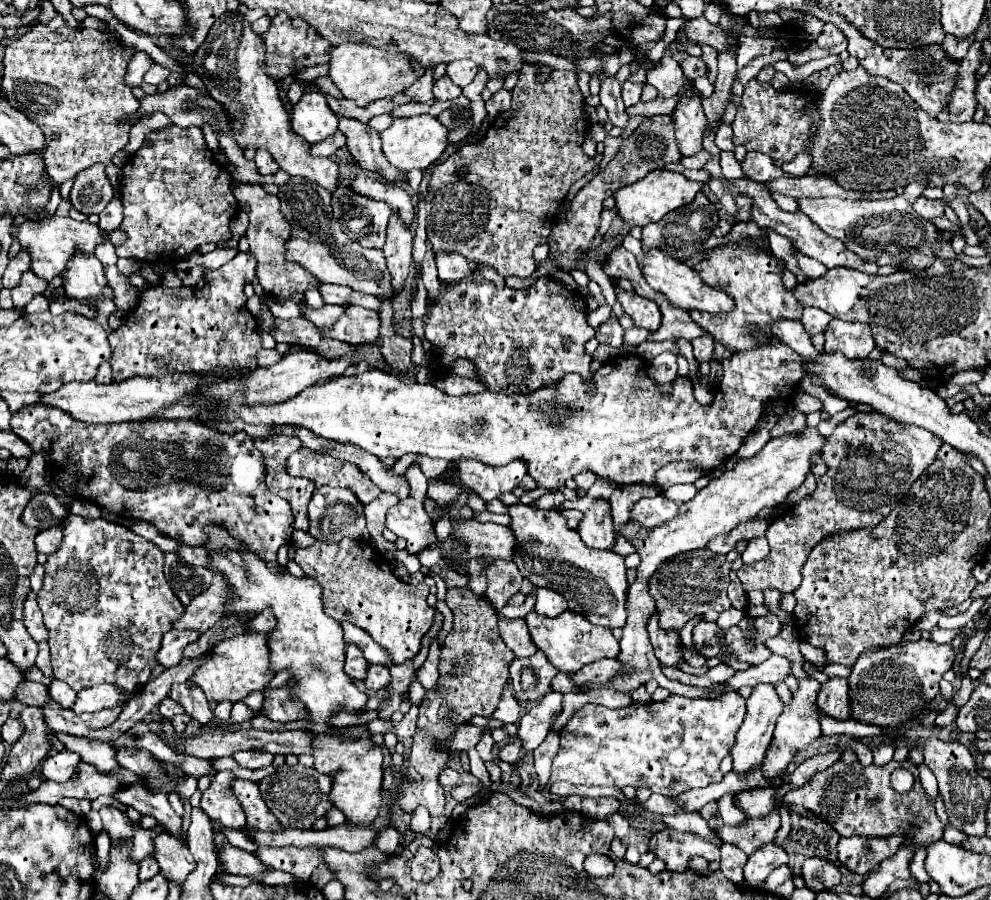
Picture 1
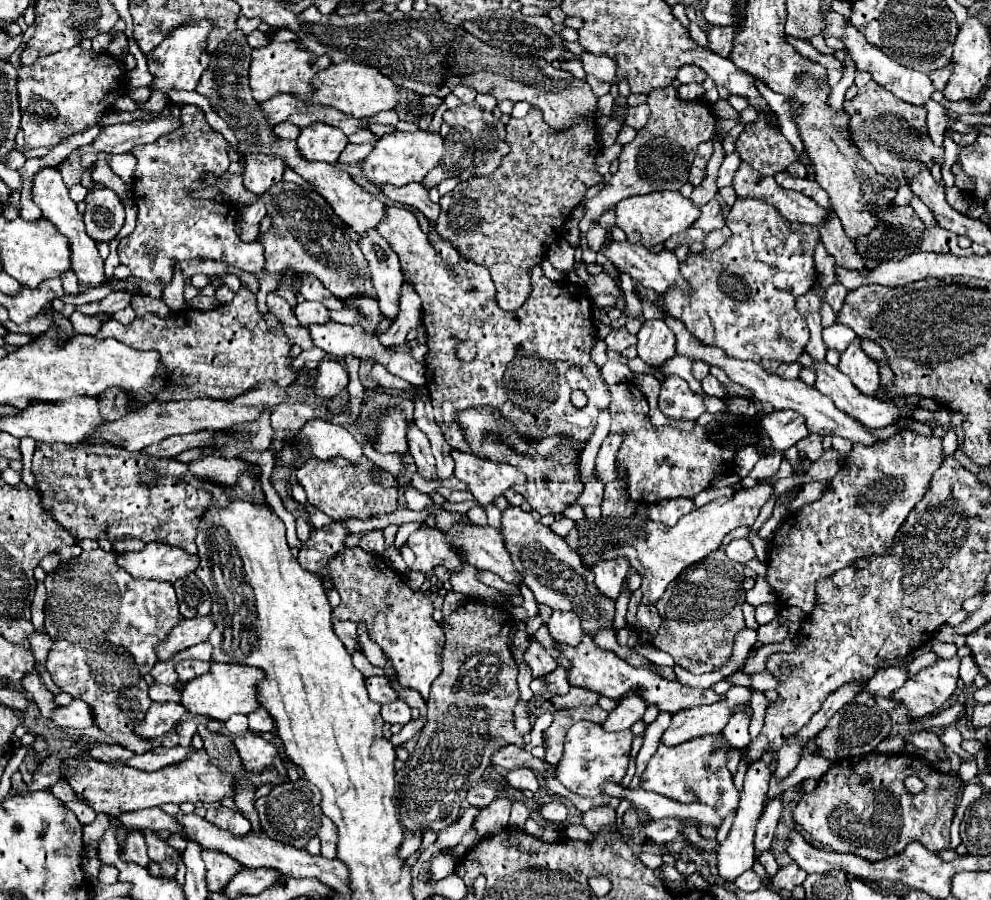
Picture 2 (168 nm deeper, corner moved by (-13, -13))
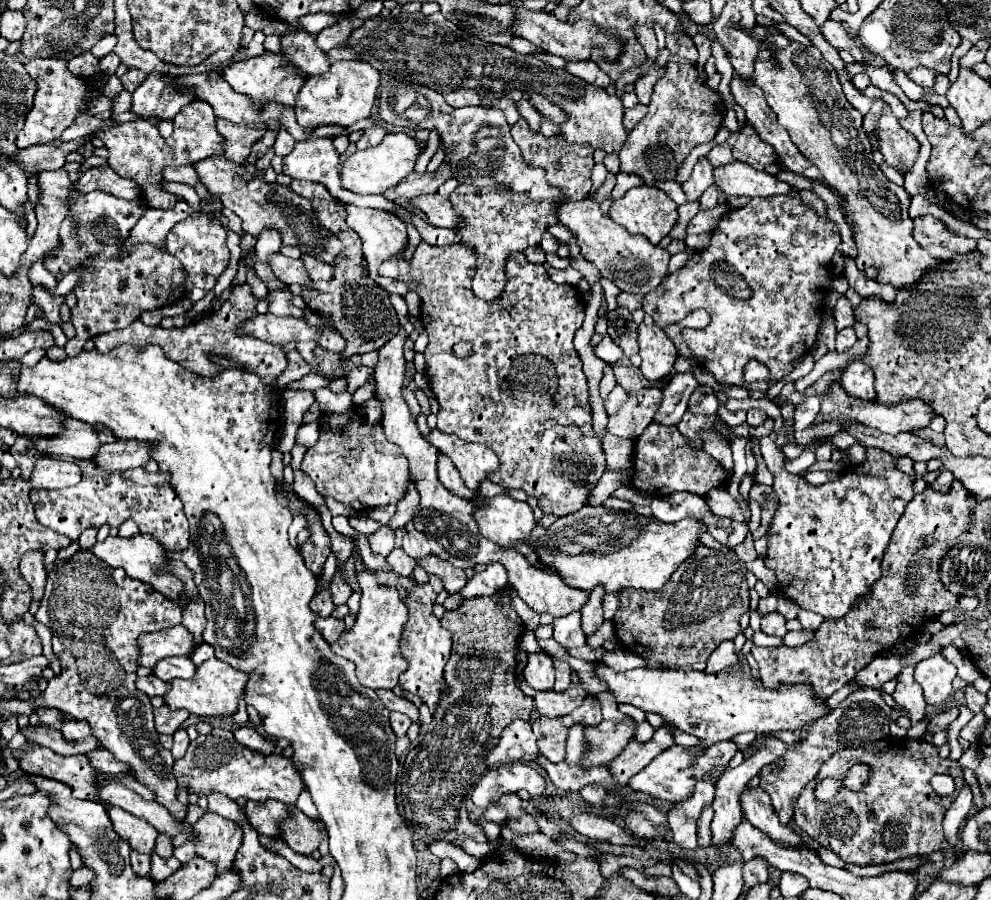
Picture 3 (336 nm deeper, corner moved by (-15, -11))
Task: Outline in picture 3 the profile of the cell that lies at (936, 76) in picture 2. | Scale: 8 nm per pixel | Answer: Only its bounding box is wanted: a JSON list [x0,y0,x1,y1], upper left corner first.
[908,68,936,88]

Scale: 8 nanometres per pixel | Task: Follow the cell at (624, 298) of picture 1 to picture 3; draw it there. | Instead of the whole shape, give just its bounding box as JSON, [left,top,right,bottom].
[638,324,676,380]

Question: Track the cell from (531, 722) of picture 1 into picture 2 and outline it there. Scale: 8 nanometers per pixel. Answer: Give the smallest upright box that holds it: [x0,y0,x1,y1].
[502,768,538,792]

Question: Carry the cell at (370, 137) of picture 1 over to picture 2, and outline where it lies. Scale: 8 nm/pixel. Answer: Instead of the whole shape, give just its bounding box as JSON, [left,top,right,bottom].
[382,184,440,222]

